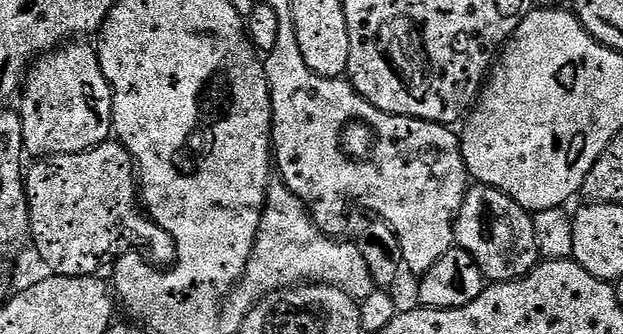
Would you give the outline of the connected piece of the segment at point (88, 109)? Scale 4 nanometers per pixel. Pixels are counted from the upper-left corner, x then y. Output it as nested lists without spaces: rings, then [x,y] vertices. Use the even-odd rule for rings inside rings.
[[[68,43],[36,58],[22,86],[24,102],[18,105],[24,147],[33,158],[81,153],[113,136],[112,88],[104,78],[100,54],[88,43]]]

